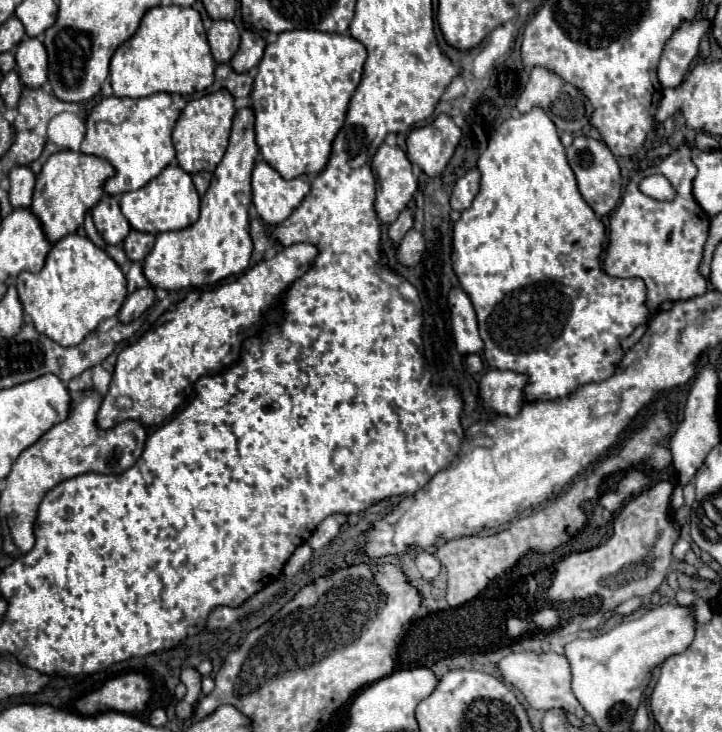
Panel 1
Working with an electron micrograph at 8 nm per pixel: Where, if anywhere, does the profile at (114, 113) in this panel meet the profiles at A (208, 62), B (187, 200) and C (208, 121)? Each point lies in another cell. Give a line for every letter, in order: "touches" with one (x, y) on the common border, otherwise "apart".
A: touches (143, 96)
B: touches (149, 181)
C: touches (171, 135)

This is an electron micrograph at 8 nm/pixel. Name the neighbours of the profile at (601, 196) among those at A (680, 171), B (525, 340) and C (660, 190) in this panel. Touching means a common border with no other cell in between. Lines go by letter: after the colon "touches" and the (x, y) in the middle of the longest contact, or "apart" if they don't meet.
A: touches (618, 202)
B: touches (577, 186)
C: apart

